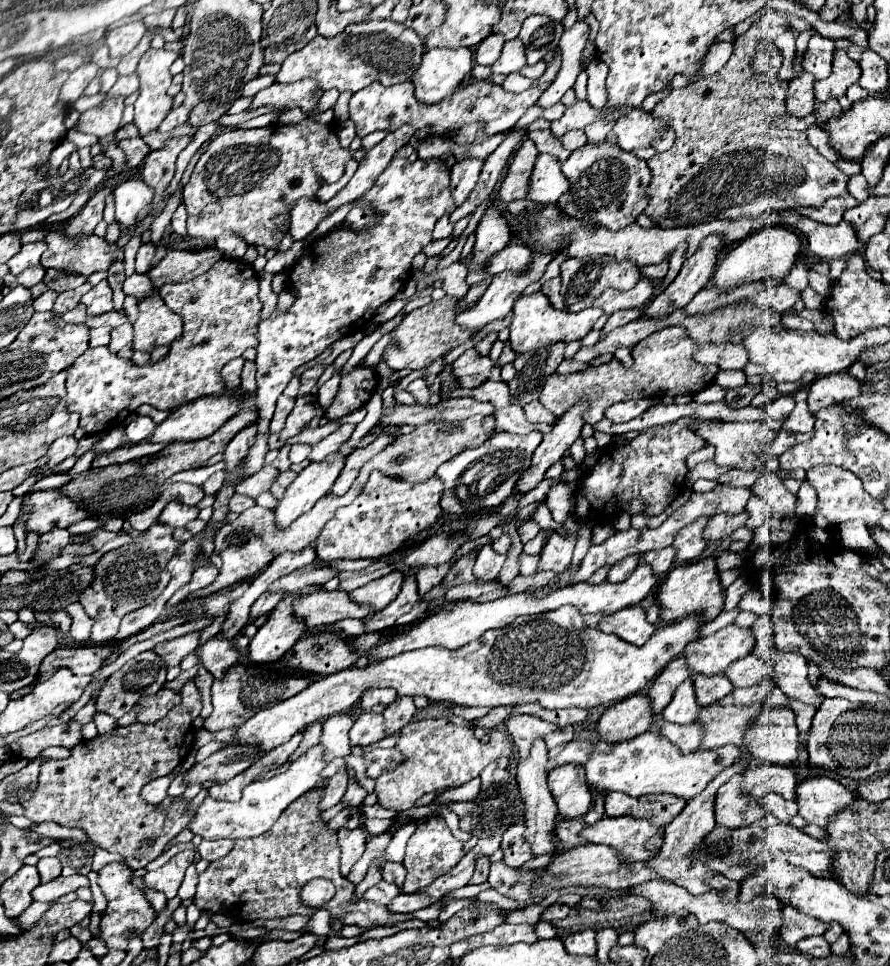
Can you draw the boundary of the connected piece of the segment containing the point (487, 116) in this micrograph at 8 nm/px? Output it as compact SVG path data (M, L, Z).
M477 80L465 88L459 88L449 98L429 106L429 104L417 102L411 82L403 82L403 84L395 84L395 86L383 86L381 82L371 82L369 86L361 88L359 92L355 92L351 96L349 112L351 112L351 120L355 122L355 130L357 130L359 138L363 138L375 130L393 132L393 130L401 128L403 124L411 124L415 130L431 128L435 132L435 136L441 136L443 132L457 132L459 128L473 124L473 122L479 122L483 126L481 128L483 134L495 136L495 134L509 132L515 126L515 122L525 114L525 110L537 102L537 98L543 94L545 88L547 88L547 84L537 86L537 88L527 88L525 92L513 94L513 92L507 92L503 86L493 84L491 80Z

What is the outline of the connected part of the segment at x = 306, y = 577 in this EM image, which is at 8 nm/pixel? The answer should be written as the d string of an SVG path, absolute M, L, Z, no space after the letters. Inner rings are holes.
M315 558L315 562L311 562L309 566L303 566L295 572L291 572L289 576L283 576L281 580L271 584L271 590L285 590L285 592L297 592L297 590L305 590L309 586L317 586L317 584L325 584L327 580L337 576L337 570L331 568L321 568L321 558Z

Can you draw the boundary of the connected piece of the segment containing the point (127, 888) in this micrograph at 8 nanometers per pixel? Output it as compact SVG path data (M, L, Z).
M111 862L99 870L97 884L101 886L105 898L107 898L107 912L101 918L99 924L99 936L107 948L127 948L127 938L123 936L127 928L135 928L137 934L143 934L143 930L152 924L157 917L156 912L151 908L149 900L145 898L145 892L131 882L131 870L125 870L125 864Z

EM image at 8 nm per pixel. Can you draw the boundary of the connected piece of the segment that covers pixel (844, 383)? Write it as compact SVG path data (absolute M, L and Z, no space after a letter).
M837 372L829 376L821 376L809 386L807 404L809 412L815 414L817 410L831 406L835 402L843 402L859 394L859 380L849 376L847 372Z

